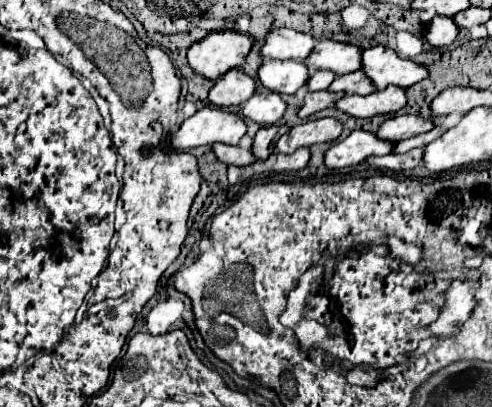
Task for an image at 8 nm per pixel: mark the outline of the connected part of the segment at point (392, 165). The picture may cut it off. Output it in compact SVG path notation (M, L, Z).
M414 148L406 154L386 154L386 156L372 156L368 160L370 166L376 168L388 168L388 170L410 170L416 168L422 162L424 148Z

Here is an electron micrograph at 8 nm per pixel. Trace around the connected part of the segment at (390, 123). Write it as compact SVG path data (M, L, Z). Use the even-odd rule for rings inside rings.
M402 114L402 116L396 116L396 118L390 118L386 120L380 128L378 128L378 138L382 140L394 140L394 142L400 142L400 140L406 140L406 138L412 138L412 136L418 136L422 132L428 132L434 128L434 122L430 118L422 118L418 114Z

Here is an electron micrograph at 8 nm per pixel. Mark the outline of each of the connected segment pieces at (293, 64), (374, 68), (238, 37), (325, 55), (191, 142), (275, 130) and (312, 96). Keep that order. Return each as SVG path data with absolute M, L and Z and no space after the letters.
M266 60L258 78L264 88L278 94L294 94L308 82L308 68L296 60Z
M374 46L364 50L364 72L368 78L372 78L378 90L384 90L390 84L406 90L428 76L426 66L408 58L400 58L388 46Z
M238 30L210 32L208 38L190 46L188 62L192 70L204 78L218 80L228 70L244 64L254 42L256 40L250 34L242 34Z
M318 40L316 50L312 50L304 64L322 70L332 70L336 74L356 72L362 68L362 48L334 40Z
M204 106L180 124L170 136L170 144L174 150L188 150L214 142L238 144L244 134L246 124L240 116L216 106Z
M274 124L274 126L264 126L258 130L256 138L254 138L254 144L252 144L252 150L256 154L258 160L266 160L272 152L274 152L274 144L276 140L286 134L290 128L288 126L280 126L280 124Z
M328 90L326 92L308 92L306 100L304 100L304 106L300 108L298 116L300 118L308 118L308 116L312 116L312 114L324 110L324 108L330 108L342 96L344 96L342 92L328 92Z

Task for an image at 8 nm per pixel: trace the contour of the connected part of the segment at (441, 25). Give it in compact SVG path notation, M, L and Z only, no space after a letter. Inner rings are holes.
M436 16L428 28L426 28L426 38L432 46L450 46L456 36L458 36L460 28L456 26L456 22L448 16Z

